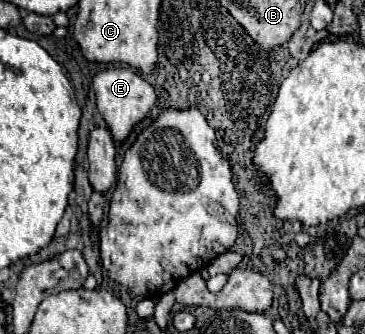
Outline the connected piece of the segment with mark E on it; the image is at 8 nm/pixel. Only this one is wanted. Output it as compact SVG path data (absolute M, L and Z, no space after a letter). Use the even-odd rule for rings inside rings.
M107 67L107 69L99 71L93 77L93 91L95 91L97 109L103 115L105 123L113 135L115 145L121 145L131 135L133 127L151 113L151 109L157 101L153 87L141 75L137 75L131 67Z

